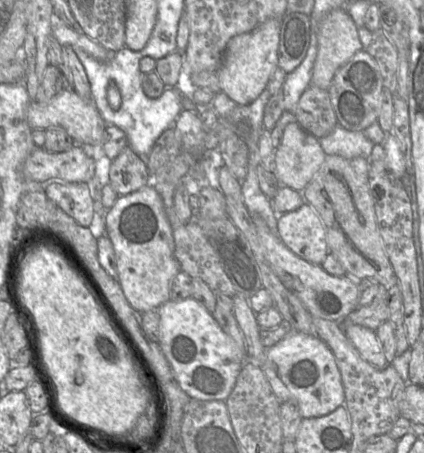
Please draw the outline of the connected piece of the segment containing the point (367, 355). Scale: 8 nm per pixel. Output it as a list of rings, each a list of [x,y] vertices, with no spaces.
[[[356,324],[342,327],[346,337],[368,363],[378,369],[389,364],[374,330]]]

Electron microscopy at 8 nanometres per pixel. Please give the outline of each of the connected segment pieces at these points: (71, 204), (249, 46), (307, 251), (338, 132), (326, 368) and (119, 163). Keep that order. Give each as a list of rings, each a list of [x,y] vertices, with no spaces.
[[[59,180],[42,183],[48,199],[72,217],[79,225],[88,227],[93,219],[94,201],[88,183],[68,183]]]
[[[269,19],[252,31],[232,37],[227,43],[221,65],[216,73],[221,92],[236,104],[249,104],[266,89],[271,73],[278,66],[281,19]]]
[[[304,202],[298,209],[286,212],[277,219],[278,236],[296,255],[309,263],[321,265],[329,253],[324,224],[313,207]]]
[[[340,125],[331,134],[318,140],[326,155],[337,155],[349,160],[357,157],[369,159],[374,147],[362,131],[349,131]]]
[[[291,330],[282,340],[266,349],[262,370],[279,401],[293,402],[302,419],[328,415],[344,404],[344,388],[335,357],[328,345],[317,335]]]
[[[129,145],[111,160],[108,183],[119,196],[150,184],[146,163]]]

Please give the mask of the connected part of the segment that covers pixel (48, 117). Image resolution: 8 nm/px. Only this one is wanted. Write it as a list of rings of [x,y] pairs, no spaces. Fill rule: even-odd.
[[[64,89],[47,103],[30,102],[26,111],[27,122],[31,129],[62,127],[76,144],[102,145],[105,138],[106,122],[92,101],[82,99],[73,89]]]

